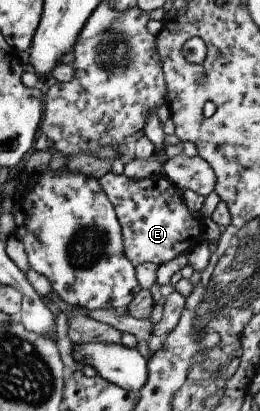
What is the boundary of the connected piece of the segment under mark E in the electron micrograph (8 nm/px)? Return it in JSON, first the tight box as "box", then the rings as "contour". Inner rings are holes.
{"box":[99,172,204,267],"contour":[[[107,172],[99,178],[99,187],[113,206],[122,233],[123,255],[129,263],[133,264],[133,267],[147,261],[159,266],[177,255],[187,254],[198,241],[204,238],[202,218],[189,213],[182,200],[183,191],[177,189],[162,172],[155,172],[143,179],[127,179],[123,173]]]}

